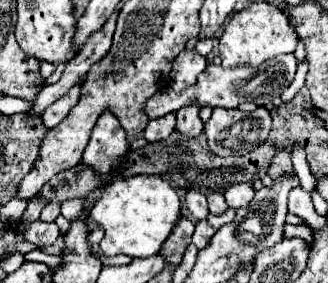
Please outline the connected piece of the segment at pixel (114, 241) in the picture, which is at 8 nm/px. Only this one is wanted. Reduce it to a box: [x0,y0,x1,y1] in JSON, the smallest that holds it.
[62,175,180,259]

